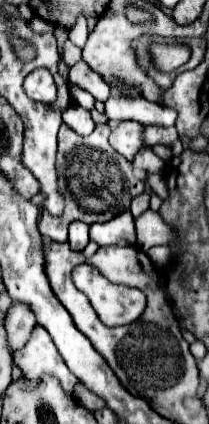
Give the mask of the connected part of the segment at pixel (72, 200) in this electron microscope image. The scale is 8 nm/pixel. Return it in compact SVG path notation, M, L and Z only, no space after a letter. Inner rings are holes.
M98 123L96 129L88 137L76 135L68 125L60 127L58 133L58 187L66 199L66 209L60 217L40 215L38 231L44 239L66 241L68 225L72 221L88 221L88 225L96 221L108 221L122 211L130 209L130 201L144 191L144 181L136 179L132 173L132 165L126 157L122 157L108 141L110 125Z

